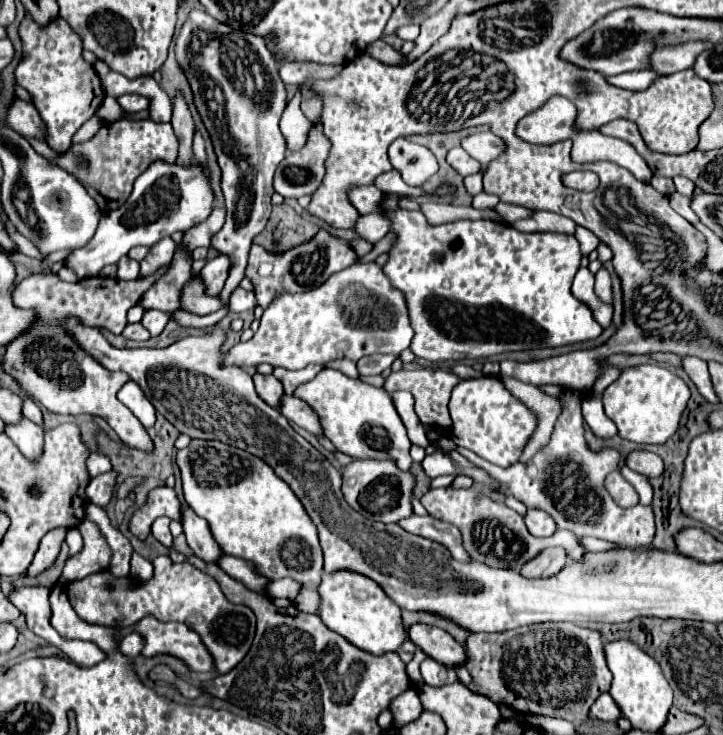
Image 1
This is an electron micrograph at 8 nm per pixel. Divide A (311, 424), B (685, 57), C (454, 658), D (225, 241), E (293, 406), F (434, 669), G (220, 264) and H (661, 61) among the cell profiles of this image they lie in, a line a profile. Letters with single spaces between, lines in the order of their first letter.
A E
B H
C
D
F
G

